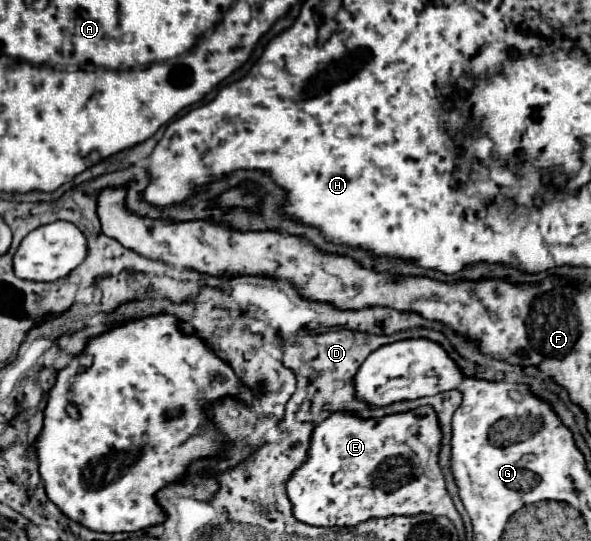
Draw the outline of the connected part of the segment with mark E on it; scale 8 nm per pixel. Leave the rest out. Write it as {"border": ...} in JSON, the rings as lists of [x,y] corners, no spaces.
{"border":[[[431,405],[391,413],[385,417],[363,419],[353,411],[337,411],[319,423],[313,431],[309,459],[301,465],[287,483],[287,495],[293,503],[293,515],[309,525],[355,525],[371,517],[389,515],[445,515],[453,523],[463,523],[455,503],[445,487],[445,475],[439,465],[443,431],[437,413]]]}

